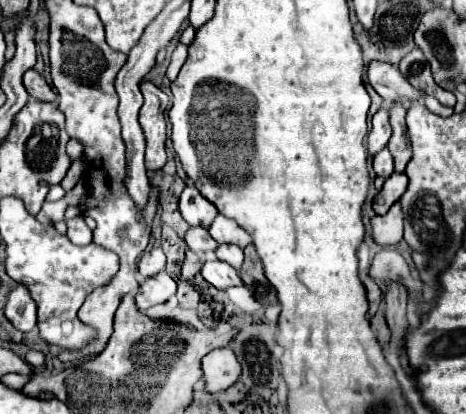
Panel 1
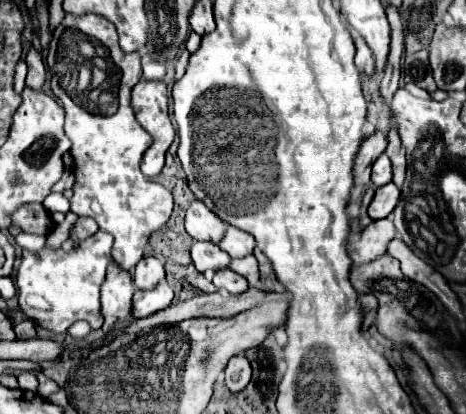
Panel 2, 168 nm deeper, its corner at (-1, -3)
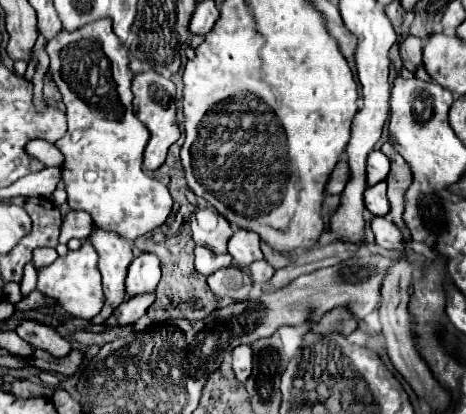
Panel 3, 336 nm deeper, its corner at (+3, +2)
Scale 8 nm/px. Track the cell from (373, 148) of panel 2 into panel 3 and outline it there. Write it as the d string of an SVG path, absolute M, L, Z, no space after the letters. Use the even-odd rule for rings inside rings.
M341 159L335 169L331 171L329 179L327 179L327 189L325 189L325 195L339 195L345 185L347 185L347 179L349 179L349 165L345 159Z

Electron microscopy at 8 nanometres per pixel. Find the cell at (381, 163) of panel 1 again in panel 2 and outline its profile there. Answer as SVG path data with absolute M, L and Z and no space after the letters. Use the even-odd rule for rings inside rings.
M381 154L375 164L373 164L373 174L371 174L371 182L379 188L383 184L391 182L391 160L387 158L387 154Z

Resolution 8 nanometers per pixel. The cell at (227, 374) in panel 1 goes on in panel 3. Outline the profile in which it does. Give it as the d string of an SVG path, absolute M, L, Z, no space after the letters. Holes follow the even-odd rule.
M239 345L233 349L233 371L239 381L247 381L253 367L253 349L249 345Z

